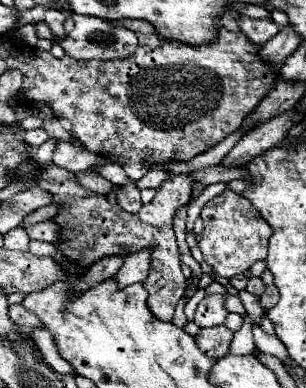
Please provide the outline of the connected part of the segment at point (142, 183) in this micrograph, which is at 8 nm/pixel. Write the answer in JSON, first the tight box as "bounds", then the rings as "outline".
{"bounds":[135,167,167,189],"outline":[[[151,167],[149,173],[145,177],[141,177],[139,181],[135,181],[137,189],[145,189],[145,187],[159,187],[161,181],[167,179],[167,171],[161,167]]]}

